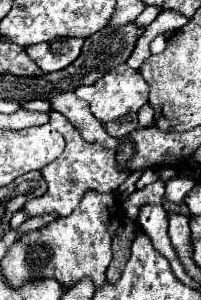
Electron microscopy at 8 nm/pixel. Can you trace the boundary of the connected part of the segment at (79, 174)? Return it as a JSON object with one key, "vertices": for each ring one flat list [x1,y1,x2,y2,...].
{"vertices":[[51,111,49,123,65,137,67,145,65,145,65,151,61,153,61,157,49,165,45,165,45,169,41,171,43,177,47,179,47,185,49,185,47,193,35,201,27,201,23,211,27,211,31,217,53,213,53,211,59,213,61,217,67,217,79,205,79,201,83,199,83,195,87,191,97,191,97,193,117,191,117,187,127,179,129,173,119,173,119,169,115,169,115,151,105,149,95,143,87,143,79,135,79,131,57,111]]}

